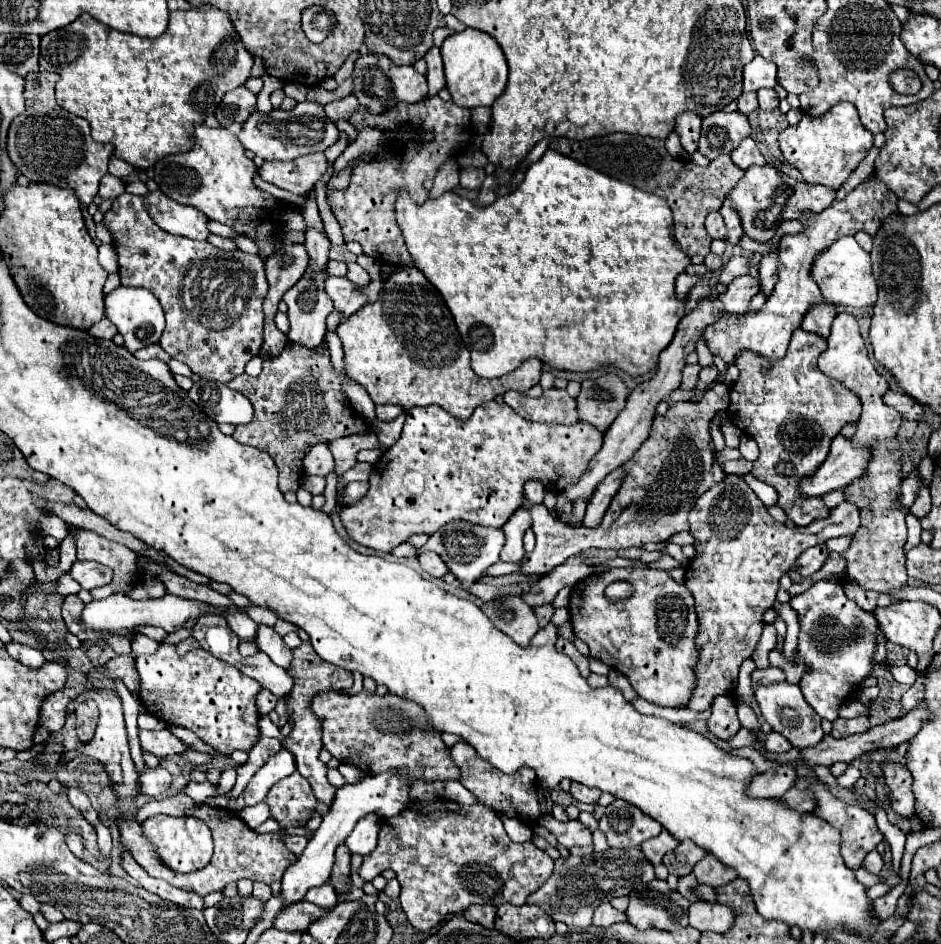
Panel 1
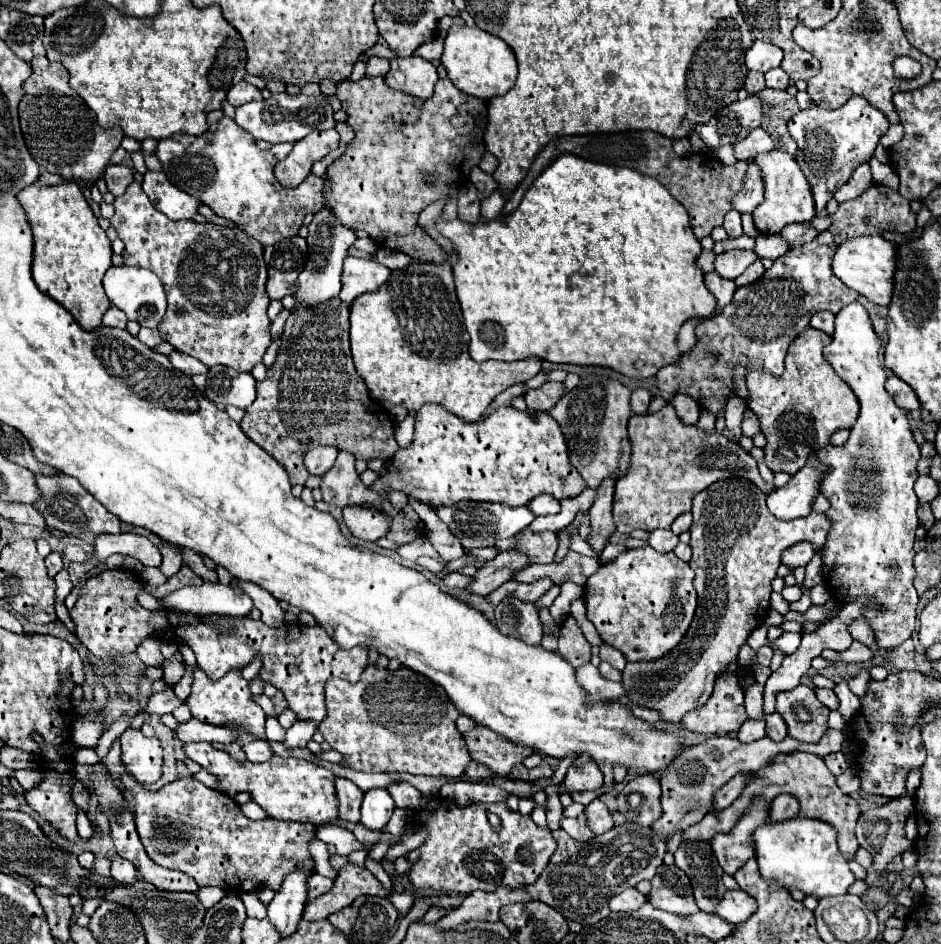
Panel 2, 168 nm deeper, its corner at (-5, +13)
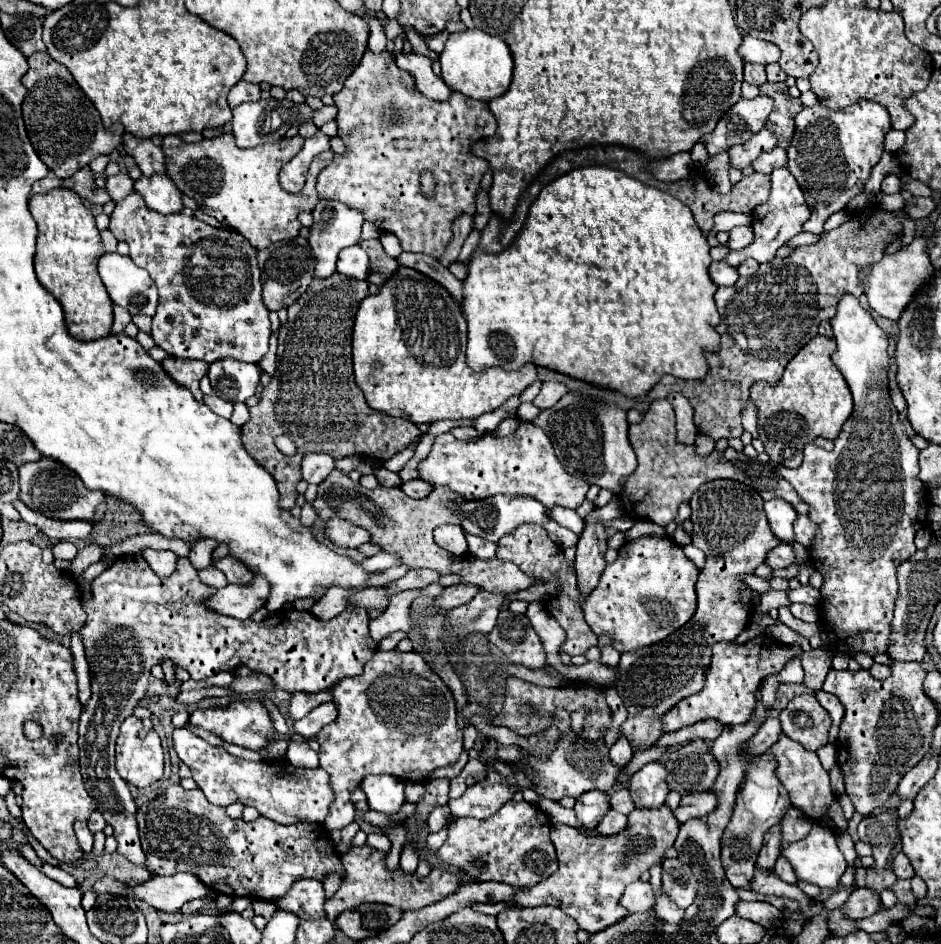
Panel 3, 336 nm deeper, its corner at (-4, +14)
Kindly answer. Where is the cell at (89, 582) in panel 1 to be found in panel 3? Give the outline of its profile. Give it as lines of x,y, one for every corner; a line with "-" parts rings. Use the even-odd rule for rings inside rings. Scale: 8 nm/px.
56,542
52,544
52,554
54,558
62,558
62,560
74,560
78,550
72,542

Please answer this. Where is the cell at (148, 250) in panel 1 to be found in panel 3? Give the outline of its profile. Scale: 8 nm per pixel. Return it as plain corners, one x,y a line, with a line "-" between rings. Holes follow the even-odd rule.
132,192
124,200
116,202
116,208
110,216
108,230
116,236
116,240
124,240
130,246
130,258
150,272
150,278
158,286
158,310
152,316
152,332
156,346
170,352
176,358
192,358
214,362
226,356
246,362
260,362
268,352
270,340
270,320
268,310
262,304
262,284
260,270
256,262
256,248
238,232
212,228
194,216
178,214
160,214
148,210
142,196

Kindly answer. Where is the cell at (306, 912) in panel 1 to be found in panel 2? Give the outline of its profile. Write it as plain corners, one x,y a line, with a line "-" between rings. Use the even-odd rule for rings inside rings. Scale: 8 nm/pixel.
349,863
347,867
341,869
341,875
335,879
335,885
329,893
315,897
313,901
307,901
303,919
305,921
325,919
331,913
337,913
349,907
361,895
387,897
389,891
381,887
381,883
375,879
375,875
369,869

